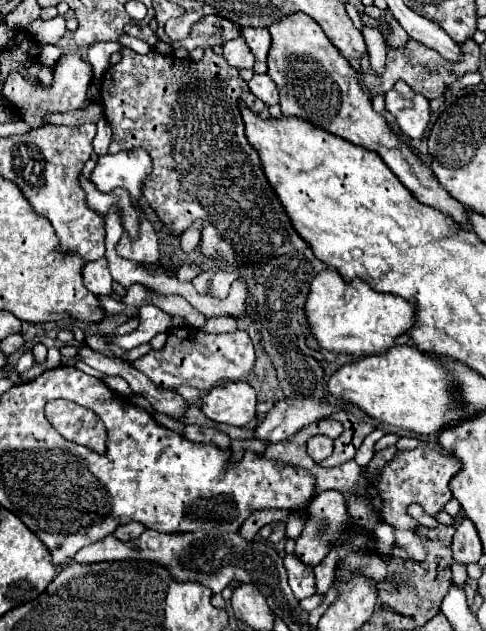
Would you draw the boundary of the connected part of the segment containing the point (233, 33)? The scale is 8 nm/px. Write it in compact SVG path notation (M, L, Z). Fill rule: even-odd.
M204 16L202 20L198 20L194 26L192 26L192 32L186 40L182 40L180 44L192 52L194 48L212 48L216 44L224 44L226 40L232 40L240 36L238 32L238 26L232 24L230 20L226 18L220 18L220 16Z

